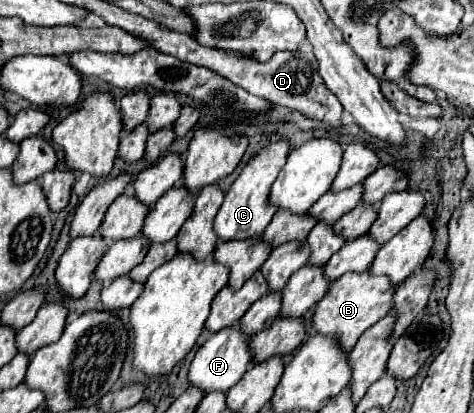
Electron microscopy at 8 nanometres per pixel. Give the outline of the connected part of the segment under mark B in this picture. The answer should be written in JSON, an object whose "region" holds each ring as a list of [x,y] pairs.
{"region":[[[369,272],[343,274],[335,282],[331,282],[329,292],[317,302],[313,314],[313,328],[321,336],[335,336],[343,352],[349,352],[369,326],[389,314],[393,290],[395,286],[387,282],[387,276],[371,276]]]}

